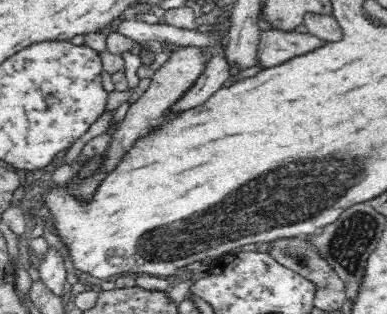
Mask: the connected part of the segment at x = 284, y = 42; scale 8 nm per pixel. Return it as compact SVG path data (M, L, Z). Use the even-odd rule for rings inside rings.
M270 29L262 31L257 46L257 66L271 68L323 46L326 41L309 33Z

